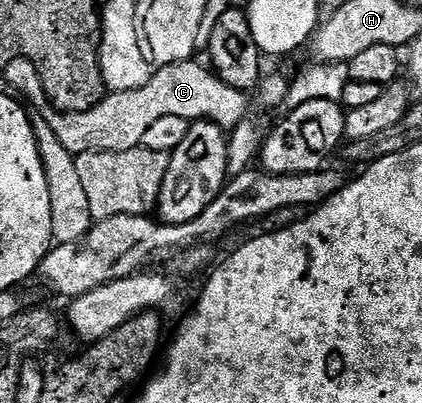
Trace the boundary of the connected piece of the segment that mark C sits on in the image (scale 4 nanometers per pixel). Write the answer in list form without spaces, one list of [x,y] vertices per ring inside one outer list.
[[[191,59],[164,67],[156,71],[154,78],[144,87],[136,87],[127,93],[107,92],[99,105],[83,113],[47,112],[46,122],[52,131],[56,131],[56,139],[60,139],[60,143],[75,155],[88,151],[115,153],[139,148],[148,127],[165,116],[179,116],[189,123],[205,119],[219,125],[223,131],[237,130],[241,126],[238,124],[246,117],[247,94],[241,89],[228,87],[217,73],[196,62]]]

